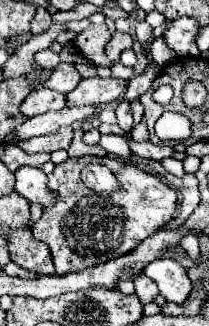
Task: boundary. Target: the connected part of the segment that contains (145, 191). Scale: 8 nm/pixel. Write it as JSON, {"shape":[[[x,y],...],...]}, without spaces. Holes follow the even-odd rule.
{"shape":[[[67,158],[63,164],[57,164],[55,170],[47,174],[47,178],[49,188],[59,192],[59,200],[55,202],[55,206],[43,210],[41,220],[33,226],[33,236],[49,246],[57,274],[79,272],[127,254],[149,234],[167,224],[175,214],[175,190],[161,182],[159,176],[153,176],[151,172],[145,172],[133,164],[125,164],[125,160],[119,158]],[[89,162],[107,166],[115,174],[119,190],[103,194],[95,192],[93,196],[87,196],[87,188],[81,182],[79,174],[81,168]]]}

